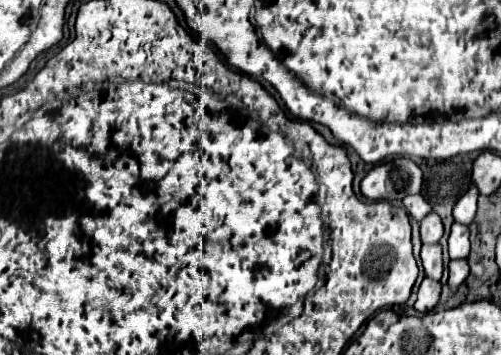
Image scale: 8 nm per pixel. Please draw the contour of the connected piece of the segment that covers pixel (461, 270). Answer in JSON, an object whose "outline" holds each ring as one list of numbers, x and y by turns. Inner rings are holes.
{"outline":[[465,259,451,261,449,263,449,281,447,281,449,289,457,289,467,279,467,275,469,275,469,265]]}

